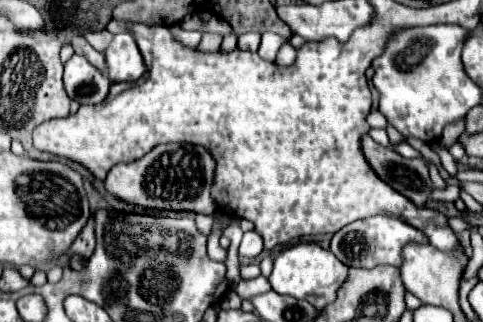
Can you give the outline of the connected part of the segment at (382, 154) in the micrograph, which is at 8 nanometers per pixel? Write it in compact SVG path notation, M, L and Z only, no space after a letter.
M370 134L362 136L362 152L376 176L390 184L396 192L408 196L416 206L424 206L430 200L434 186L424 158L402 158L392 148L376 144Z

